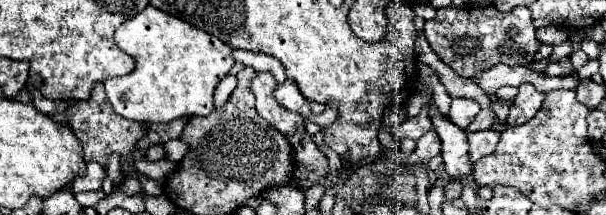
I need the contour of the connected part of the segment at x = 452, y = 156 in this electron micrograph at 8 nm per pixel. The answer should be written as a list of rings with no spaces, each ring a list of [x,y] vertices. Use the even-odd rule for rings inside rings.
[[[428,104],[434,132],[442,140],[442,158],[444,168],[450,178],[466,178],[472,172],[472,164],[468,162],[468,138],[466,132],[460,130],[454,122],[450,122],[436,104]]]

